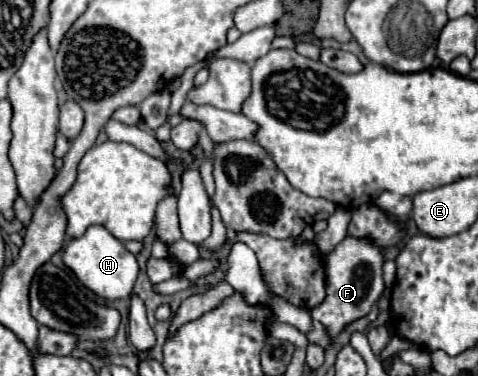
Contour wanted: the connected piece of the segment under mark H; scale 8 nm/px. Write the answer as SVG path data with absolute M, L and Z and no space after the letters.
M93 225L85 231L83 237L71 239L69 245L65 247L63 253L63 263L75 273L75 277L91 289L95 295L107 299L107 301L117 301L117 299L127 299L133 291L139 265L133 253L129 253L119 239L115 239L105 227Z

